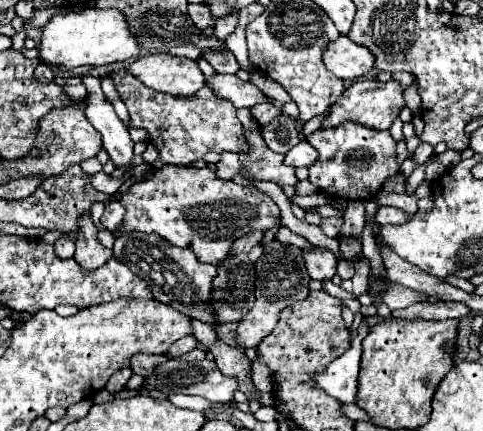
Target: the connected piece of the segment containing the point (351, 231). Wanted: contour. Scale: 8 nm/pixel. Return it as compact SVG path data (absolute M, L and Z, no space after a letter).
M350 202L350 206L344 212L344 226L340 230L340 236L344 238L362 238L362 228L364 228L364 202Z

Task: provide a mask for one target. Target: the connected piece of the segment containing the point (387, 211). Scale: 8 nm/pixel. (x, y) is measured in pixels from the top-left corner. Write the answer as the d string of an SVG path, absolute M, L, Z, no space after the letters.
M382 206L380 212L376 214L376 222L380 226L386 226L386 224L404 224L404 222L408 222L408 214L400 212L398 208L392 208L392 206Z

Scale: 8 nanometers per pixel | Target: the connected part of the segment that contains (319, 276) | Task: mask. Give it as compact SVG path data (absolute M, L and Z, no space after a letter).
M324 248L304 250L304 260L306 260L306 268L312 280L332 280L334 278L338 260L330 250L324 250Z

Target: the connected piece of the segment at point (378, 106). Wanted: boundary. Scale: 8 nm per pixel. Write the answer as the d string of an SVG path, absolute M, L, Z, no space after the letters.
M358 80L350 88L346 88L344 96L340 96L338 104L334 104L330 108L330 114L324 120L322 128L330 128L330 126L336 126L336 124L342 124L344 120L356 120L356 122L360 122L360 124L364 124L368 128L374 128L374 130L388 130L392 126L392 122L398 118L400 110L406 106L402 92L404 92L404 88L396 80L390 80L390 82Z

